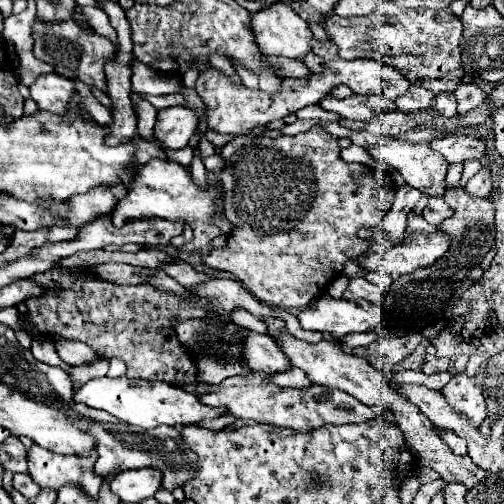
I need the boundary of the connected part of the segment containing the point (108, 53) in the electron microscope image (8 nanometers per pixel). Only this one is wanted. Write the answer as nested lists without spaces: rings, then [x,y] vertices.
[[[36,20],[32,36],[34,36],[34,56],[38,60],[52,64],[54,72],[58,72],[60,76],[80,80],[84,84],[90,84],[90,88],[100,88],[102,92],[106,92],[104,66],[106,62],[114,60],[116,52],[116,46],[108,38],[98,34],[90,36],[90,32],[82,32],[78,24],[74,24],[74,20],[62,24],[42,24]]]

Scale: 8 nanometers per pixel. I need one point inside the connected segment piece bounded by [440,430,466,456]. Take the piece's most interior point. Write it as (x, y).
(457, 445)

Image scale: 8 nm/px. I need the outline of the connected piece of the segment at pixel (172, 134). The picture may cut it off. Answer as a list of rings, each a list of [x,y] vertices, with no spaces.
[[[172,106],[158,110],[154,136],[168,148],[184,148],[198,128],[198,116],[190,108]]]

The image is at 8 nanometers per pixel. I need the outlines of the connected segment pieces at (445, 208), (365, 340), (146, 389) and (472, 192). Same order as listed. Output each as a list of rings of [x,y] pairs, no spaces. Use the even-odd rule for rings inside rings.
[[[428,198],[428,206],[424,208],[422,212],[424,220],[434,224],[434,226],[440,226],[446,218],[450,218],[450,206],[442,200],[442,198]]]
[[[374,330],[364,332],[364,334],[348,334],[348,336],[342,338],[342,346],[344,346],[344,350],[352,350],[356,346],[368,346],[376,338],[378,338],[378,334]],[[348,346],[352,346],[352,348],[348,348]]]
[[[118,376],[118,378],[94,378],[82,384],[80,388],[74,388],[72,394],[74,402],[82,402],[86,406],[106,410],[118,420],[124,420],[126,424],[142,426],[142,428],[156,428],[160,424],[188,424],[188,422],[200,422],[208,418],[218,418],[222,416],[222,408],[210,408],[198,404],[198,398],[194,394],[184,392],[182,388],[166,382],[150,382],[150,380],[140,380],[140,378],[128,378],[128,376]]]
[[[482,168],[476,176],[472,176],[472,178],[468,180],[468,184],[466,184],[464,190],[466,190],[468,196],[472,196],[472,198],[486,198],[486,196],[492,192],[492,188],[494,188],[494,180],[492,180],[490,170]]]

